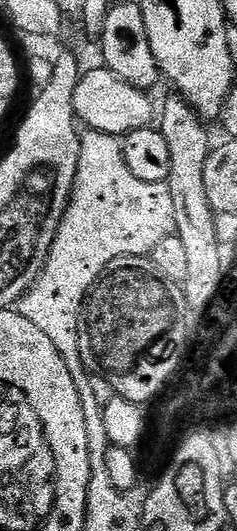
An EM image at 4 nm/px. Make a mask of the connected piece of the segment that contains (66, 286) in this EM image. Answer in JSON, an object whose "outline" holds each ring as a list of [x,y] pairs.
{"outline":[[[83,131],[70,204],[62,216],[42,273],[18,301],[17,312],[52,341],[60,358],[80,361],[78,323],[94,283],[114,260],[126,262],[131,259],[129,256],[149,257],[158,243],[175,235],[175,222],[176,206],[172,206],[172,190],[167,184],[136,178],[128,170],[128,162],[124,162],[119,137]]]}

